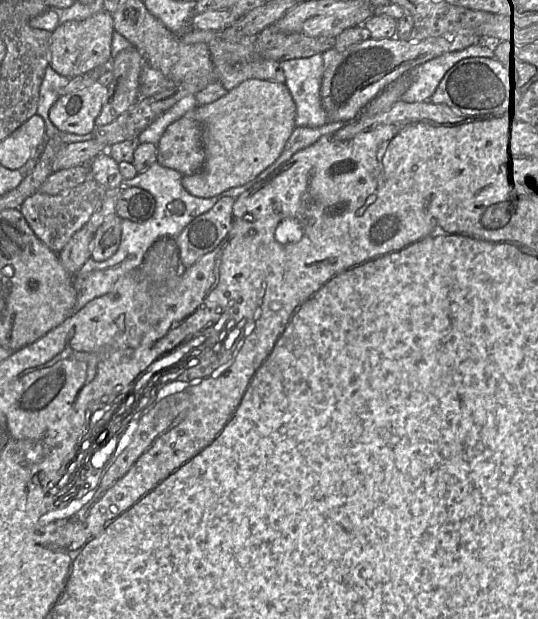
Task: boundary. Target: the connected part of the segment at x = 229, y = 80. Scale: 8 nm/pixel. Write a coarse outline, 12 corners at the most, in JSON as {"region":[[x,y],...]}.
{"region":[[254,38],[208,43],[214,80],[229,91],[248,79],[285,84],[278,61]]}

